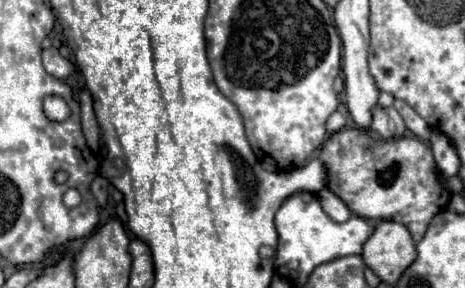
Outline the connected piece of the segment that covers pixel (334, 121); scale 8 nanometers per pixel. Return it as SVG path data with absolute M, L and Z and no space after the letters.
M333 112L333 114L329 116L329 120L327 120L327 130L329 130L329 134L339 132L343 126L345 126L345 116L343 116L341 112Z

